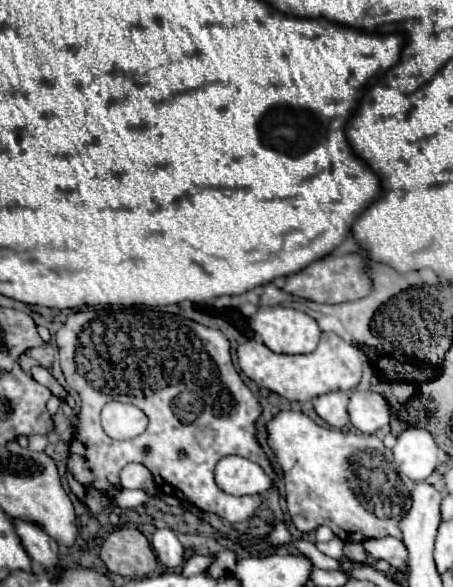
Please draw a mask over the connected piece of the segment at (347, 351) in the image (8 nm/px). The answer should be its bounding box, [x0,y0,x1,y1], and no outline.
[238,332,362,402]

